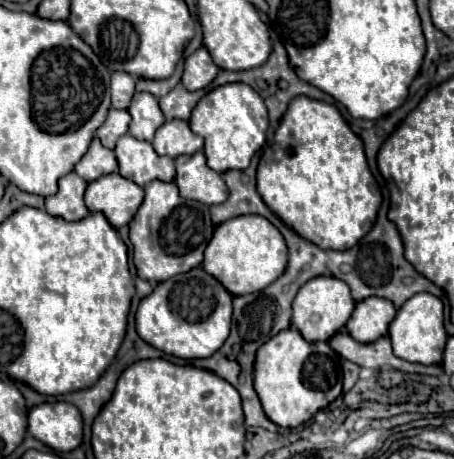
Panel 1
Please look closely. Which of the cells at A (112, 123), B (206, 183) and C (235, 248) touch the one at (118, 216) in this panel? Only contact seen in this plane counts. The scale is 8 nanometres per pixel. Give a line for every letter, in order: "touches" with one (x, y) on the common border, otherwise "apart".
A: apart
B: apart
C: apart

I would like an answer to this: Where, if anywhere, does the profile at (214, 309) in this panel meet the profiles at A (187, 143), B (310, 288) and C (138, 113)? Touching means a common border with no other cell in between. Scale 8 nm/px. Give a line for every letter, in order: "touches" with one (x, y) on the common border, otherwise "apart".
A: apart
B: apart
C: apart

